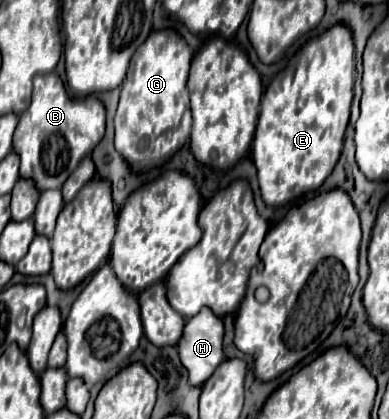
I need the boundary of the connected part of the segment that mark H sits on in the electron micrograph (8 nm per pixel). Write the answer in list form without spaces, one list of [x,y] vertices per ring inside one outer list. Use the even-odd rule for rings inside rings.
[[[205,309],[205,313],[199,313],[193,321],[185,323],[177,349],[181,363],[189,371],[189,383],[201,387],[225,359],[223,321]]]

